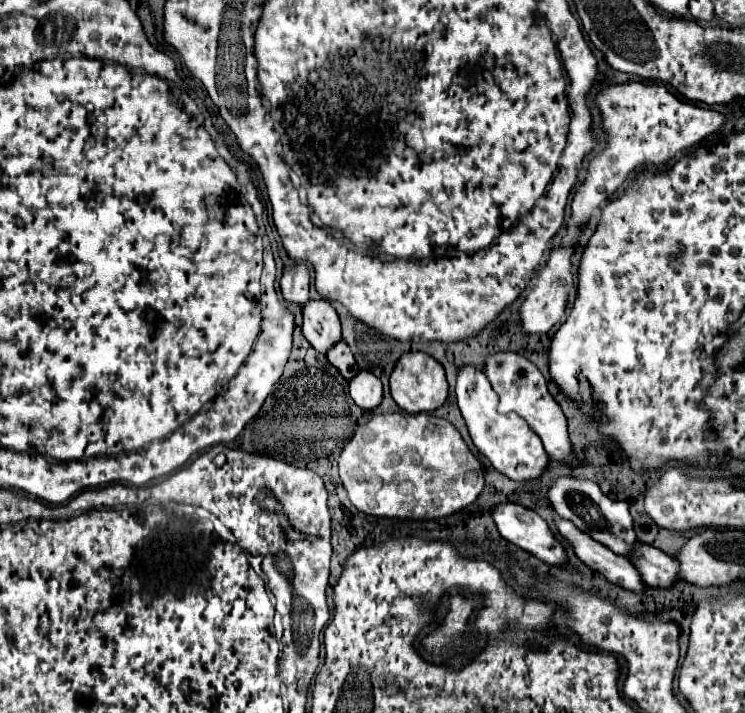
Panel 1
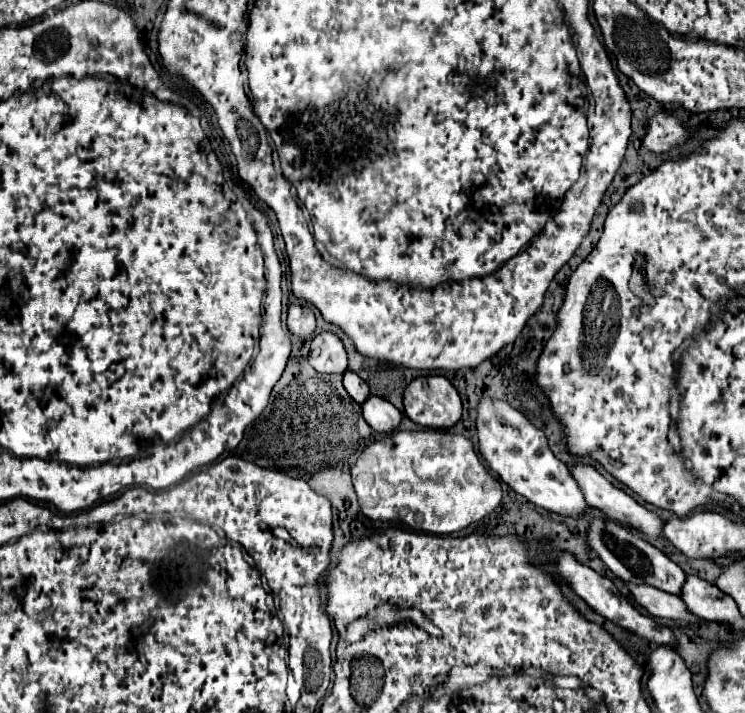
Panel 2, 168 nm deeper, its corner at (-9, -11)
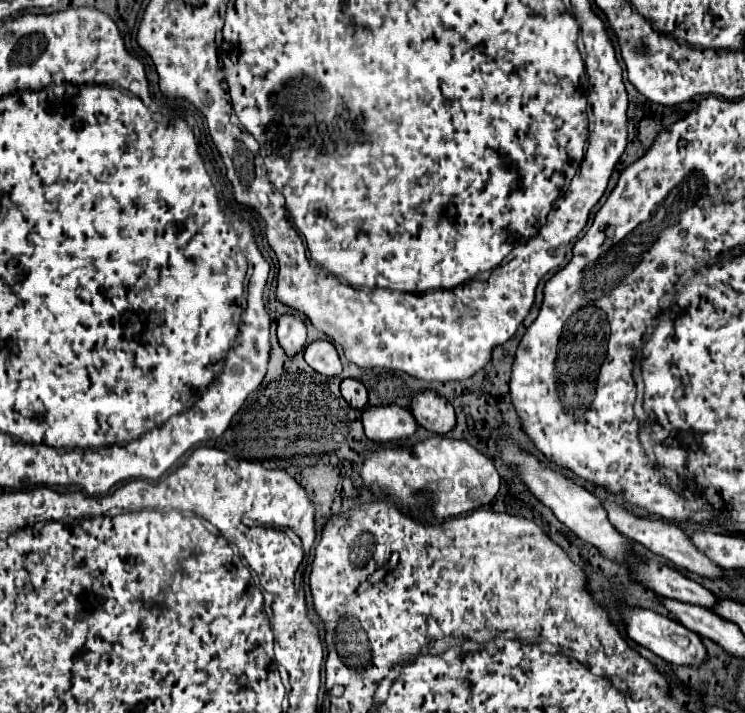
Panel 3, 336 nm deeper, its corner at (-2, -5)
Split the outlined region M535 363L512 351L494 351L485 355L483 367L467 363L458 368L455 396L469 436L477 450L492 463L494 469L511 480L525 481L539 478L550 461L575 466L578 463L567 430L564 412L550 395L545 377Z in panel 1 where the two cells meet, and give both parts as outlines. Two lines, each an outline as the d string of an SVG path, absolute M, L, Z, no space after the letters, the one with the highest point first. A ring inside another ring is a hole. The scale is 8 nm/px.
M494 351L485 355L482 367L484 373L486 373L486 378L498 395L499 412L516 412L516 414L519 414L521 418L526 420L530 429L540 437L550 460L575 466L578 459L568 437L566 416L564 416L564 412L554 400L554 397L550 395L545 377L542 376L543 374L540 373L541 371L538 368L524 355L512 351Z
M467 363L458 368L455 396L469 436L477 450L492 463L494 469L511 480L525 481L539 478L550 463L540 437L530 429L516 412L500 413L499 398L482 368Z

